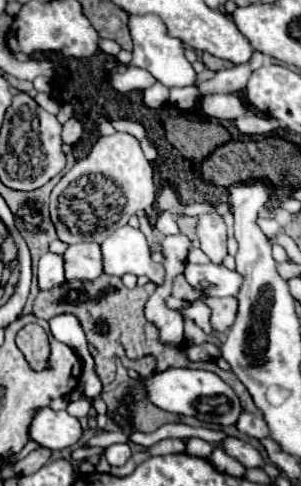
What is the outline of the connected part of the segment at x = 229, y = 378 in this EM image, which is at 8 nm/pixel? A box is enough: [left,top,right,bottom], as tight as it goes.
[33,275,257,413]

